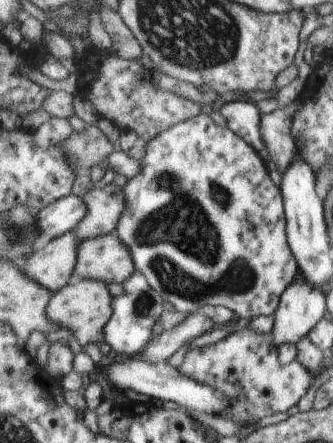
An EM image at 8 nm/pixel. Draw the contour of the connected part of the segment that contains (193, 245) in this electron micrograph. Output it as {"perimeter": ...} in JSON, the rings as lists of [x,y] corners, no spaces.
{"perimeter":[[[201,113],[187,122],[173,126],[150,143],[146,143],[145,147],[146,155],[141,160],[143,163],[141,172],[135,178],[130,179],[124,188],[128,206],[118,226],[120,237],[132,249],[138,270],[149,277],[153,288],[166,298],[172,310],[194,314],[203,311],[204,306],[207,305],[228,306],[236,312],[237,318],[251,318],[252,320],[258,316],[276,314],[285,292],[301,278],[302,268],[289,240],[284,190],[282,185],[275,184],[261,153],[245,137],[239,136],[229,126],[226,128],[219,126],[207,113]]]}

